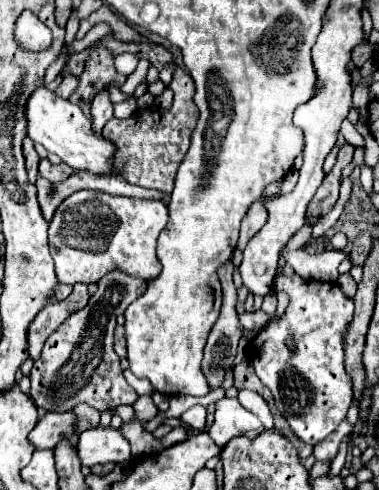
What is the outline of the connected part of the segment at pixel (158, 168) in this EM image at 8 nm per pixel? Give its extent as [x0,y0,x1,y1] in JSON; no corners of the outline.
[104,68,198,194]

